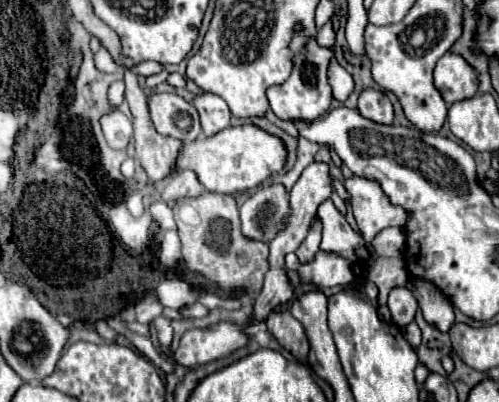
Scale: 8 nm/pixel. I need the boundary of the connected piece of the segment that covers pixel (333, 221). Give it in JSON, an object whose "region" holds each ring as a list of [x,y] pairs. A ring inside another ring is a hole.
{"region":[[[330,199],[322,201],[316,213],[322,223],[322,241],[320,249],[328,253],[336,253],[346,261],[364,261],[368,265],[374,263],[376,253],[370,243],[364,243],[356,231],[346,223],[344,215],[334,207]]]}

